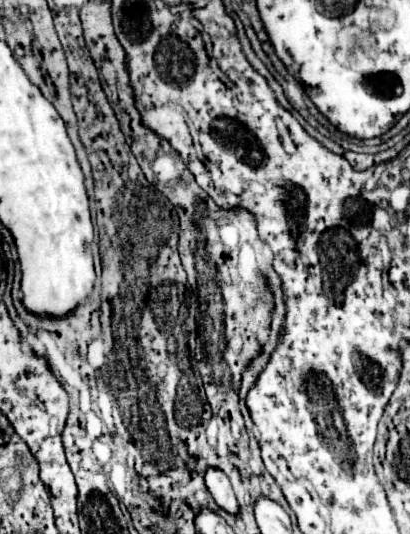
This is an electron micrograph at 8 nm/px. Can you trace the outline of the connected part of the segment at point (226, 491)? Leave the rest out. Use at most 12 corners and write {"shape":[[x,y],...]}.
{"shape":[[205,471],[205,485],[215,503],[237,513],[239,505],[225,471]]}

